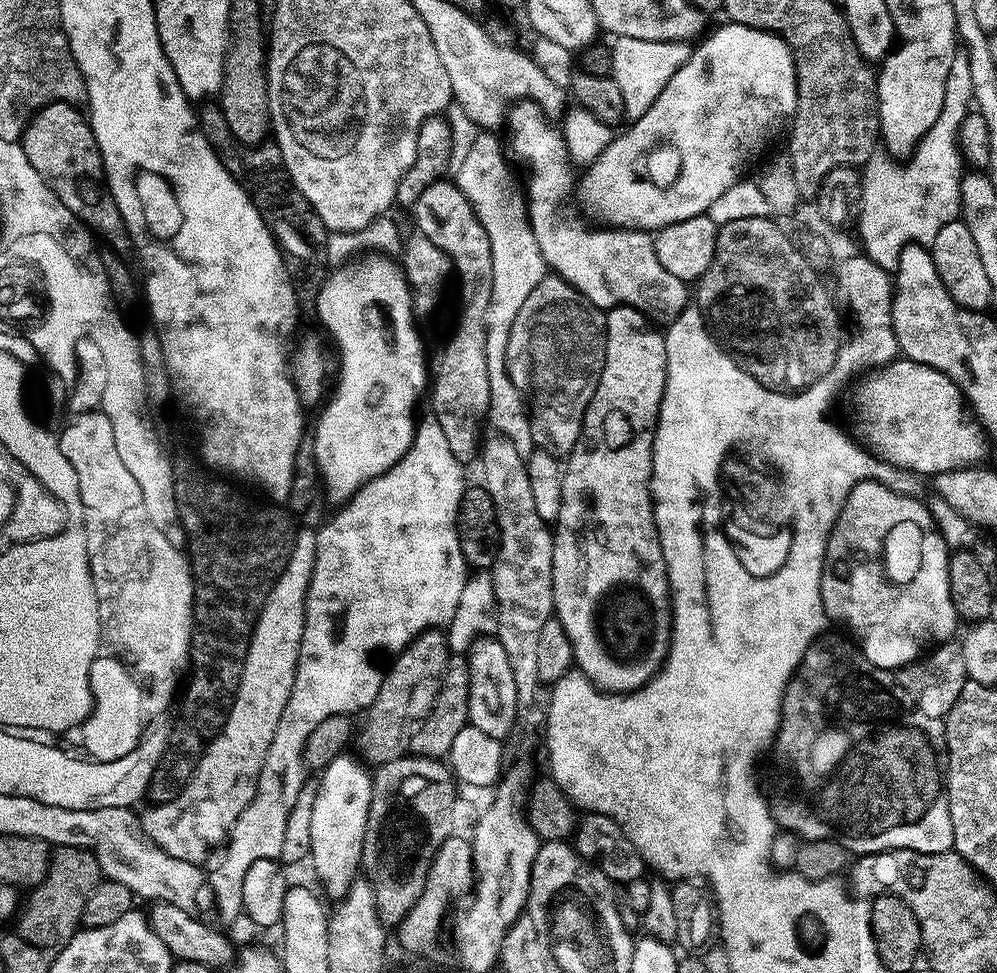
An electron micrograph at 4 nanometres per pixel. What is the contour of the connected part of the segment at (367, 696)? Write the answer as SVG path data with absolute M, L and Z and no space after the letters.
M425 416L421 424L419 421L415 425L412 444L403 458L390 466L390 470L366 481L341 507L344 509L316 532L316 557L308 597L304 599L304 633L300 657L296 660L294 686L282 710L278 730L274 730L274 742L270 742L254 798L246 810L238 814L226 841L226 847L236 854L234 858L242 866L250 860L264 860L264 854L266 860L279 857L287 819L306 781L304 747L314 726L318 726L322 718L341 715L340 704L352 704L353 713L367 710L384 681L385 669L376 665L380 655L383 652L398 654L415 636L447 626L454 618L463 584L470 575L456 533L456 511L466 487L466 468L450 454L446 434L442 434L436 417Z

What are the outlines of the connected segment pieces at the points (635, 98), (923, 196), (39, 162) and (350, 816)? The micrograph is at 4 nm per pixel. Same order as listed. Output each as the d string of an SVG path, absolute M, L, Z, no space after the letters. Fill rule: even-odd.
M625 36L619 37L615 43L611 45L611 78L618 82L618 90L622 90L622 100L626 102L625 117L629 121L637 120L650 110L650 106L654 106L654 98L662 94L666 82L670 82L670 78L674 78L674 74L678 74L680 67L691 58L693 45L683 40L650 42Z
M958 54L950 66L950 74L946 78L946 98L942 98L942 114L934 126L920 139L920 143L907 157L905 168L896 172L896 177L880 176L876 180L876 188L865 183L860 193L860 220L859 239L862 243L863 255L869 256L884 272L894 274L900 265L902 250L910 244L931 246L938 230L946 226L951 220L961 215L960 181L962 171L961 149L958 145L958 133L963 120L970 113L972 104L972 83L970 82L970 62L967 55Z
M51 104L40 109L24 130L22 147L30 166L41 178L52 187L52 192L58 197L62 204L73 212L93 233L102 235L108 239L107 247L117 254L129 251L130 241L128 229L124 226L124 219L114 202L112 192L108 189L108 182L104 179L104 163L98 150L98 142L92 133L92 125L89 117L74 104Z
M348 755L336 756L334 762L330 762L330 766L326 766L323 772L319 773L316 784L317 796L314 798L313 813L310 815L310 863L312 862L313 866L316 867L316 876L320 879L321 886L324 887L325 893L323 892L323 895L325 897L328 895L332 902L344 899L361 871L364 858L362 846L364 845L366 822L372 801L372 776L369 773L364 773L365 765L358 764L355 755L353 755L354 757Z

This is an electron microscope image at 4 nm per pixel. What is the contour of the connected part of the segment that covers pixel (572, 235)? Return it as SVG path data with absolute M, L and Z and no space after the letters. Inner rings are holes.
M532 100L513 103L506 114L506 126L512 130L512 148L517 158L525 160L532 171L526 191L526 216L530 221L531 239L542 250L545 265L568 284L573 284L596 308L607 310L623 306L636 308L657 321L675 320L689 307L690 288L658 262L653 237L647 231L612 228L591 232L576 224L556 224L556 211L574 192L574 168L564 149L561 129L551 128L547 123L551 124Z

